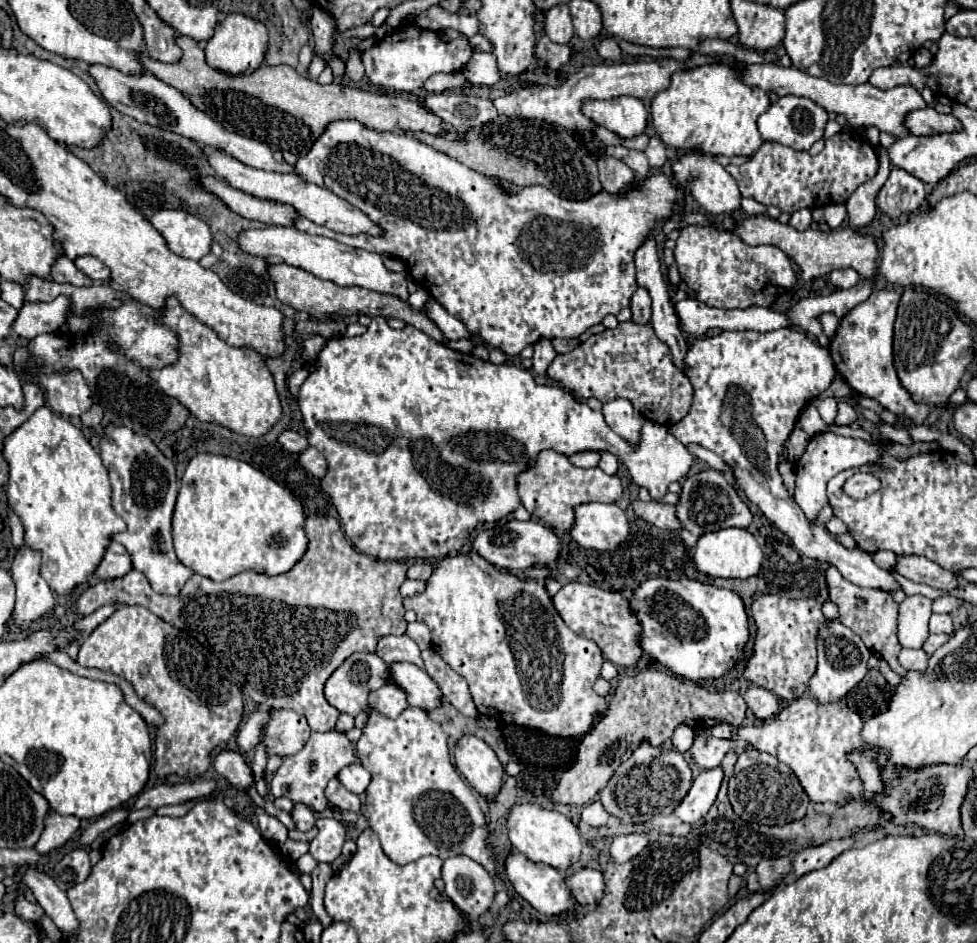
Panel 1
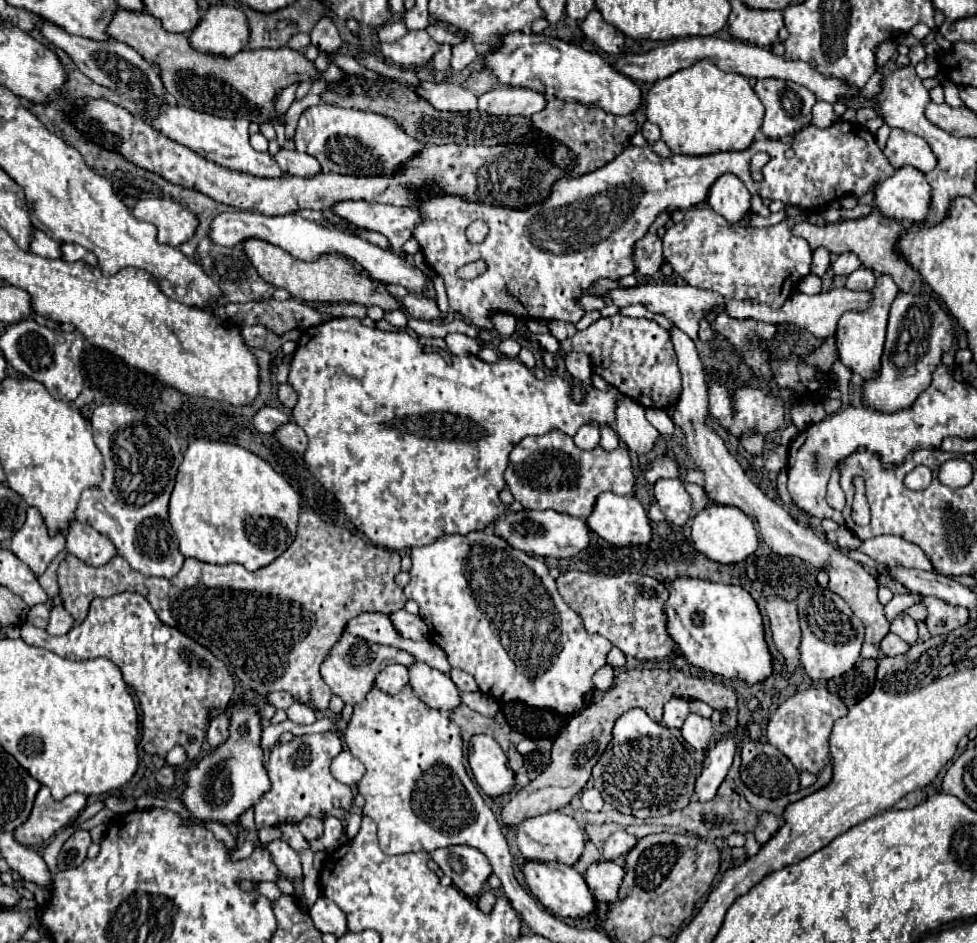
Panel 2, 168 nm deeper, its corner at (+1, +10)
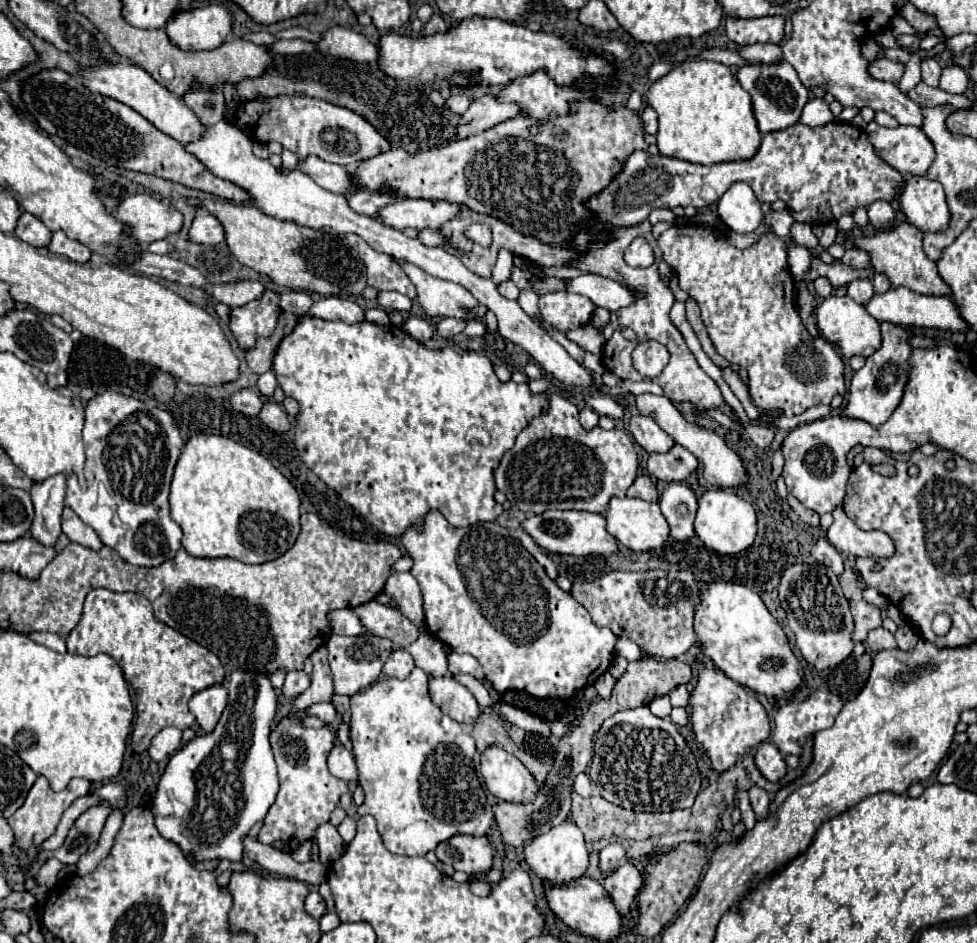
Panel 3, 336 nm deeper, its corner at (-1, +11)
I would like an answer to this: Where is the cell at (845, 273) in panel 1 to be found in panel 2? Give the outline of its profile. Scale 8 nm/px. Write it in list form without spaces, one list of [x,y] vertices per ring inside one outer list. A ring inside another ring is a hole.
[[[844,253],[844,255],[840,255],[840,257],[834,261],[834,265],[832,265],[832,269],[834,269],[836,275],[850,275],[852,271],[856,271],[856,269],[860,269],[860,267],[862,267],[862,263],[860,263],[860,259],[858,259],[854,253]]]

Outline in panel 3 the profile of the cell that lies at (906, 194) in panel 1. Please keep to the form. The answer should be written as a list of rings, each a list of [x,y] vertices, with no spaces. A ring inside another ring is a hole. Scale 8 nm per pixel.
[[[926,176],[906,178],[902,186],[896,188],[892,202],[896,204],[896,210],[902,212],[906,220],[922,232],[942,230],[950,218],[942,184],[928,180]]]

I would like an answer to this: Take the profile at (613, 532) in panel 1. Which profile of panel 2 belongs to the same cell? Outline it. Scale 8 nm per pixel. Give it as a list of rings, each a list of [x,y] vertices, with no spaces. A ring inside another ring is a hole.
[[[602,493],[594,505],[592,515],[586,519],[588,527],[598,533],[602,539],[606,539],[612,545],[644,545],[652,537],[652,525],[650,519],[642,507],[642,503],[636,497],[620,497],[614,493]]]

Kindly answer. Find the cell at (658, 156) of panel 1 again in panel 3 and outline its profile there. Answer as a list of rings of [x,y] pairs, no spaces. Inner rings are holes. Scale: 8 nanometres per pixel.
[[[648,106],[642,114],[642,122],[644,122],[644,130],[648,134],[656,134],[658,132],[658,120],[656,120],[656,112]]]

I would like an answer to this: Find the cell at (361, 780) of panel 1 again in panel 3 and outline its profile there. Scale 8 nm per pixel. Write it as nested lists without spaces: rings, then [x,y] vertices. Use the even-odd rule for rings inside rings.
[[[336,744],[334,750],[328,756],[328,770],[332,776],[344,780],[344,782],[352,782],[358,784],[358,766],[356,760],[352,756],[350,750],[346,750],[342,744]]]

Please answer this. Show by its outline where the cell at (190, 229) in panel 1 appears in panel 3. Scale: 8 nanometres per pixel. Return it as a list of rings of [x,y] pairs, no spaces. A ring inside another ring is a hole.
[[[150,194],[124,198],[116,208],[116,218],[130,226],[128,234],[140,246],[168,238],[170,234],[176,234],[184,224],[184,216],[174,206]]]

